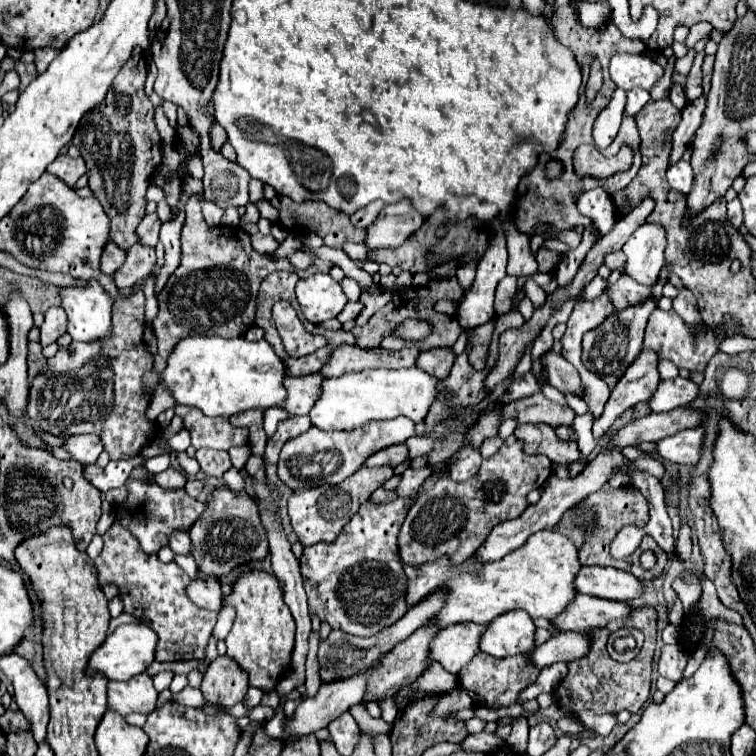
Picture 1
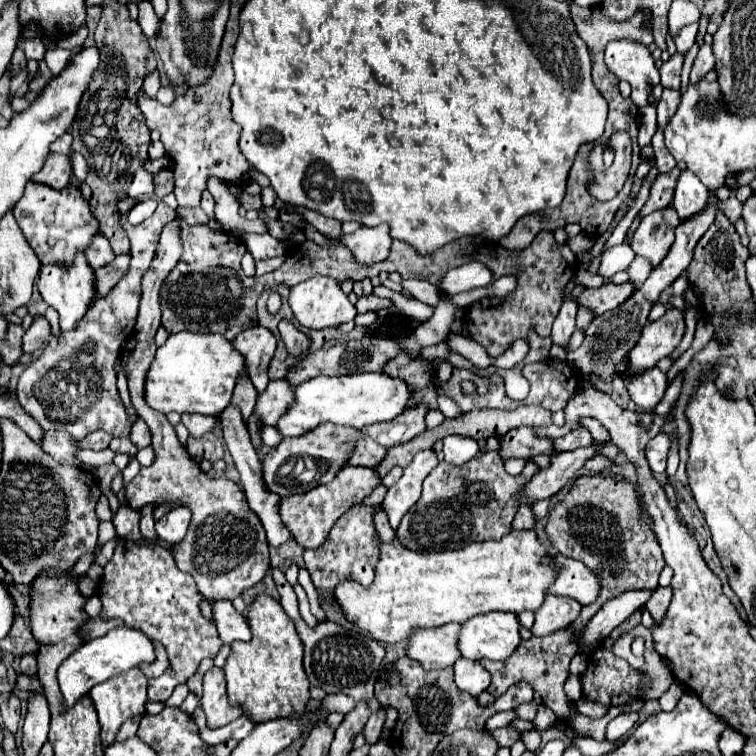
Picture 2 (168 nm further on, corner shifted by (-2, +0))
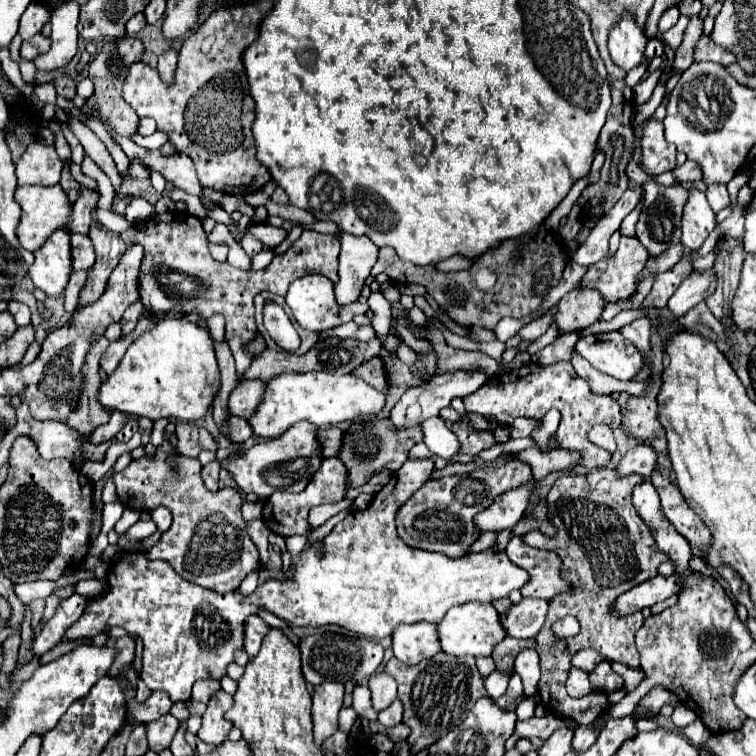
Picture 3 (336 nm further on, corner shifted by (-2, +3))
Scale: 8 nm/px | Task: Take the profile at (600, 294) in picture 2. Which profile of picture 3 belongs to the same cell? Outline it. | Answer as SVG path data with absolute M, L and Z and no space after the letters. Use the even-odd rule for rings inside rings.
M574 288L558 302L556 308L558 308L556 312L558 330L574 332L594 324L600 318L604 310L604 300L600 300L600 296L596 296L596 292L592 290Z

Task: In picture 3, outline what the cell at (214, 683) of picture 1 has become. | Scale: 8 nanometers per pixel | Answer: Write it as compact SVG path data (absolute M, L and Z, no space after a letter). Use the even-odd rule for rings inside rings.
M220 690L216 696L212 696L212 700L208 702L208 708L202 716L202 726L198 730L198 738L202 742L220 746L228 740L232 724L228 724L224 714L230 706L232 706L232 696L226 694L224 690Z

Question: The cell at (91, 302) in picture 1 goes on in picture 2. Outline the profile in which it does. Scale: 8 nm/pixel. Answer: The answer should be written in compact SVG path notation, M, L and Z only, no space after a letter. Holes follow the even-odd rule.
M80 255L72 267L60 267L60 265L42 265L38 275L38 289L42 299L54 307L60 315L60 329L62 331L74 331L78 321L86 315L88 307L96 301L96 277L94 269L88 265L86 257Z

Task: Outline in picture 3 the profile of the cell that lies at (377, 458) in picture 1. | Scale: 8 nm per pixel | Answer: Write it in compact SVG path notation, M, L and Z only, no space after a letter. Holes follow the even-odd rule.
M338 426L318 430L318 436L316 438L320 442L320 450L322 450L322 456L324 458L336 456L336 444L340 444L340 436L342 436L342 430Z

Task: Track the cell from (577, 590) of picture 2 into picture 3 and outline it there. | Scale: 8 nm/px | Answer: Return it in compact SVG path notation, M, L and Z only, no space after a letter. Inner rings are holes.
M514 536L506 546L506 556L512 564L526 570L530 574L524 588L520 588L522 596L552 600L552 596L566 592L568 584L560 578L560 558L554 552L544 552L538 548L528 548L522 544L518 536Z

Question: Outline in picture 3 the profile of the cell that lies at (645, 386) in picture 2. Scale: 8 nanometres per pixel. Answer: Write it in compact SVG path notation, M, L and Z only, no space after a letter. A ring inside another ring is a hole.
M600 332L576 342L576 352L596 370L618 380L632 380L642 368L640 350L620 332Z

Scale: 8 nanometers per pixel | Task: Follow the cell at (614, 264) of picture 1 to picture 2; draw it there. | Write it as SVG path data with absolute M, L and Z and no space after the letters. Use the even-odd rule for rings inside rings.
M634 257L634 261L630 263L630 267L626 271L628 271L630 279L634 281L634 285L640 287L640 283L644 283L644 279L650 275L652 265L648 265L648 259L644 259L644 257Z

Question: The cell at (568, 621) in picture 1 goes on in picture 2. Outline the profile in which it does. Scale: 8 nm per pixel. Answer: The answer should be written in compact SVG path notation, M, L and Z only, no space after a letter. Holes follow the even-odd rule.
M548 595L548 599L544 601L544 607L536 611L536 623L532 627L532 633L536 637L544 637L554 631L566 629L578 619L580 611L582 611L582 605L576 599Z

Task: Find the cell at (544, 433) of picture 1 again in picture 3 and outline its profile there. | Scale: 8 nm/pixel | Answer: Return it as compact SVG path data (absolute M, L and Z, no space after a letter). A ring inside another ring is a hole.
M456 422L456 424L448 424L448 428L456 434L458 442L460 442L460 452L464 454L478 454L484 448L490 448L494 444L494 436L490 430L478 432L474 430L468 422Z

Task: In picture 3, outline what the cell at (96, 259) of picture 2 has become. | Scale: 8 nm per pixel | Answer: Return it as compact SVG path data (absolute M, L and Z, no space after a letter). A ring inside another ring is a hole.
M70 234L70 248L72 248L72 270L74 272L92 268L96 254L94 254L94 248L88 236Z

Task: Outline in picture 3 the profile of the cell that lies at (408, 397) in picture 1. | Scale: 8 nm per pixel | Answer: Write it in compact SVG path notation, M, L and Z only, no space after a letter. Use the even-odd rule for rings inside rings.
M286 372L266 382L256 412L248 418L254 436L276 438L294 422L306 420L316 428L330 428L348 420L376 416L384 408L384 394L358 380L358 376L334 376L326 372Z

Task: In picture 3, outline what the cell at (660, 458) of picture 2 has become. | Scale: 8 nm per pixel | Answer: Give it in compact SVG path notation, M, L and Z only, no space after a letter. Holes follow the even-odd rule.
M638 444L622 456L622 460L616 464L616 472L620 478L630 474L640 474L648 478L650 472L654 470L654 464L656 464L656 452L652 452L648 444Z

